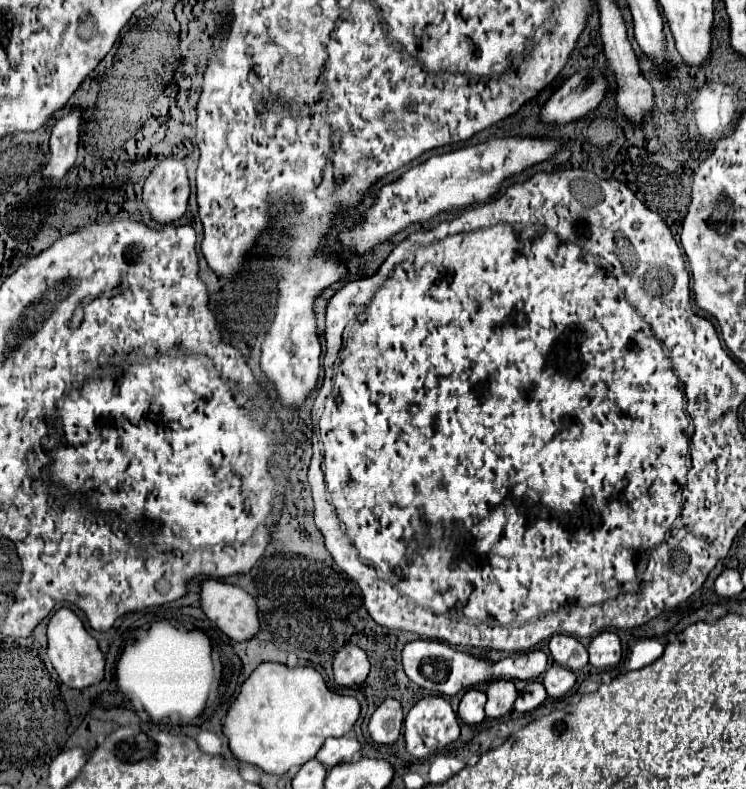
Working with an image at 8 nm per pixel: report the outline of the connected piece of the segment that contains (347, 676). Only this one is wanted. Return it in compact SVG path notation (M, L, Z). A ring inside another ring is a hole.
M343 646L343 650L335 654L333 672L335 684L339 686L363 684L369 674L369 658L359 646Z

